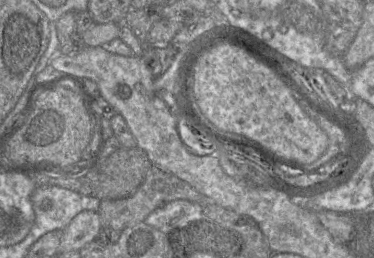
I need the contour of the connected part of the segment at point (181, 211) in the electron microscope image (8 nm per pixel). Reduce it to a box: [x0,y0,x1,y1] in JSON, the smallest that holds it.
[143,199,203,234]

